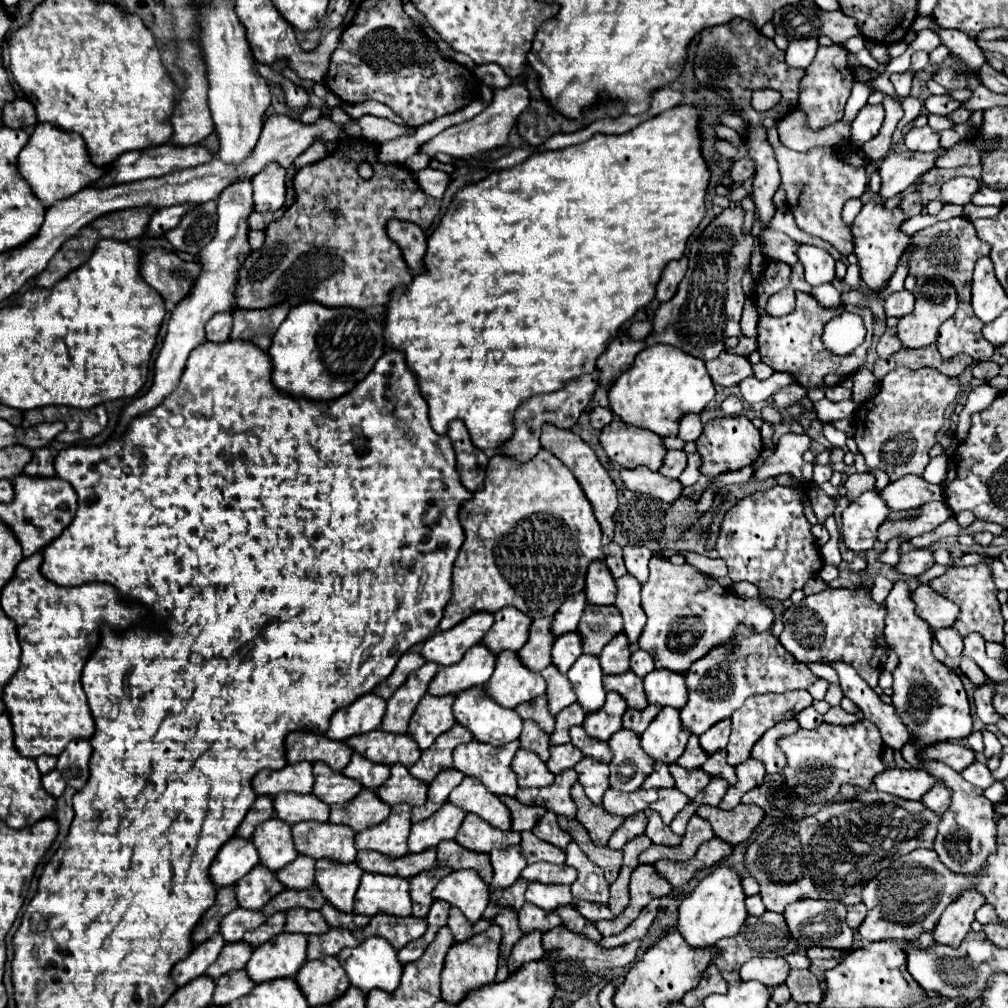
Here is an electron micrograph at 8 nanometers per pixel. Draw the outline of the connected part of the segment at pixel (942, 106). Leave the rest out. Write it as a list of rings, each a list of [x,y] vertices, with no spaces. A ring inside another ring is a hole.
[[[944,94],[944,96],[930,96],[924,106],[926,106],[926,110],[930,114],[942,114],[942,116],[946,116],[946,114],[954,112],[956,108],[960,108],[960,102],[954,100],[952,96]]]

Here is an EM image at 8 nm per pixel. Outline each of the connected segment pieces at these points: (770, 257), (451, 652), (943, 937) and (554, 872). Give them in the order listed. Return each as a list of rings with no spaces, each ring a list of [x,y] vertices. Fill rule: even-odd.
[[[762,230],[760,244],[764,248],[762,252],[764,252],[764,256],[766,256],[768,262],[786,262],[790,266],[794,266],[798,262],[798,258],[796,258],[798,242],[794,242],[792,238],[788,238],[782,232]]]
[[[476,612],[468,616],[468,620],[462,620],[456,624],[456,628],[450,628],[448,632],[436,632],[432,638],[424,642],[422,656],[430,662],[452,666],[462,660],[464,652],[478,644],[484,634],[490,630],[494,622],[494,614],[490,612]]]
[[[968,888],[964,892],[960,892],[958,900],[954,900],[942,914],[936,930],[934,930],[934,938],[936,942],[948,944],[948,946],[956,946],[964,940],[964,936],[970,930],[970,924],[974,922],[974,914],[976,910],[984,904],[984,896],[980,896],[980,892],[976,892],[976,888]]]
[[[528,864],[520,874],[524,880],[544,882],[544,884],[572,884],[576,880],[576,870],[568,868],[568,864]]]

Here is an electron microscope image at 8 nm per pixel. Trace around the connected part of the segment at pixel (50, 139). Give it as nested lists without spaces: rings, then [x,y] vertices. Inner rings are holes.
[[[36,124],[28,144],[18,154],[18,174],[30,184],[34,196],[42,200],[42,204],[52,206],[60,198],[68,198],[98,180],[104,174],[104,168],[96,168],[86,152],[86,144],[82,136],[76,132],[64,132],[54,124]]]

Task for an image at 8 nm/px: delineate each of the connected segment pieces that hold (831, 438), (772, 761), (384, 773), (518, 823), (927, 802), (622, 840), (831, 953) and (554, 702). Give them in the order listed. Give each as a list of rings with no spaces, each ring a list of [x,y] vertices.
[[[824,426],[826,428],[826,440],[832,444],[832,446],[846,446],[846,434],[844,432],[840,432],[840,430],[836,430],[836,428],[832,428],[832,426]]]
[[[794,718],[782,720],[780,724],[776,724],[764,732],[764,736],[754,744],[752,758],[760,760],[766,766],[768,774],[778,774],[780,770],[784,770],[784,764],[786,764],[784,752],[780,752],[780,748],[778,748],[778,738],[792,734],[792,732],[798,732],[798,730],[800,730],[798,720],[794,720]]]
[[[356,752],[352,754],[348,766],[342,772],[346,776],[362,782],[362,786],[366,786],[366,788],[378,788],[390,776],[390,768],[386,764],[384,766],[372,764],[370,760],[364,760],[364,756],[356,756]]]
[[[504,796],[504,804],[512,812],[512,830],[516,830],[516,832],[532,830],[532,826],[546,812],[546,808],[540,808],[540,806],[524,806],[516,798],[512,798],[512,796]]]
[[[934,784],[920,802],[938,814],[944,814],[948,810],[948,788],[944,788],[944,784]]]
[[[638,812],[636,816],[628,816],[628,818],[624,820],[624,824],[610,836],[608,846],[610,846],[610,848],[622,848],[628,840],[644,834],[646,824],[648,824],[648,818],[644,816],[644,812]]]
[[[808,948],[806,956],[810,960],[814,960],[814,958],[840,958],[842,952],[836,952],[836,948]]]
[[[554,664],[544,668],[544,672],[540,672],[540,674],[548,682],[546,696],[548,696],[548,706],[550,706],[552,714],[558,714],[560,710],[564,710],[572,702],[576,702],[576,692],[572,692],[572,682]]]

